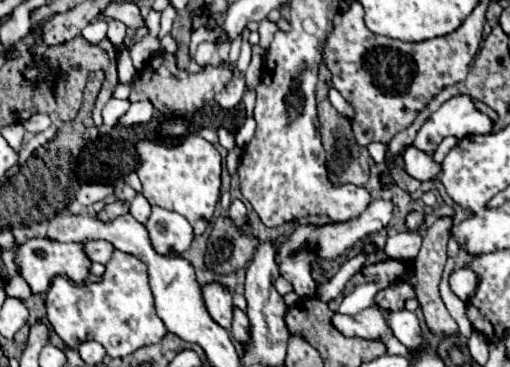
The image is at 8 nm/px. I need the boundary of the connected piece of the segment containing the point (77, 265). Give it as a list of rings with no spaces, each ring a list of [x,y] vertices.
[[[46,237],[28,239],[24,245],[18,245],[16,261],[18,261],[18,271],[28,281],[32,293],[44,293],[52,285],[52,279],[56,275],[64,275],[74,283],[84,283],[90,277],[90,265],[92,265],[92,261],[88,261],[88,255],[84,253],[82,243],[58,243]]]

